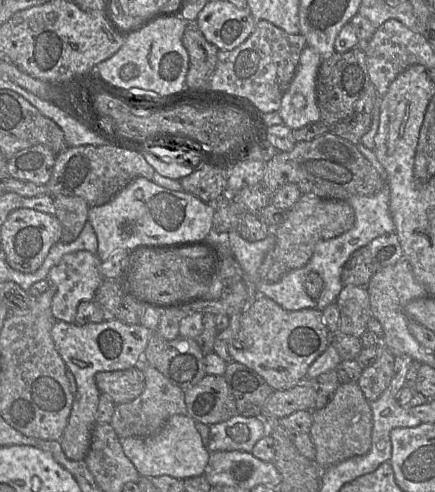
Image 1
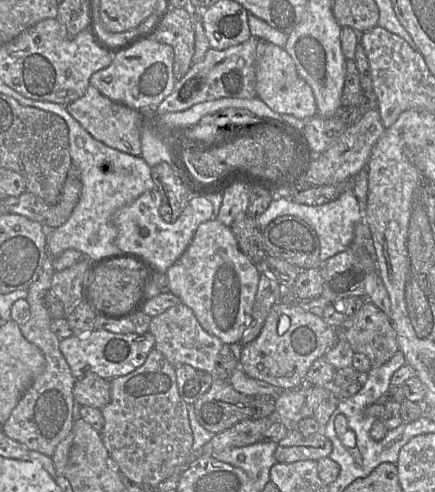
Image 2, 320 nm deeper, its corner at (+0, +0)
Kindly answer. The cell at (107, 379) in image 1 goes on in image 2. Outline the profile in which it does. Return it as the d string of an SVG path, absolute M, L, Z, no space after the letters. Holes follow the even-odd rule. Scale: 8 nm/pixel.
M93 373L86 374L76 380L73 395L80 406L101 409L110 402L111 381Z

